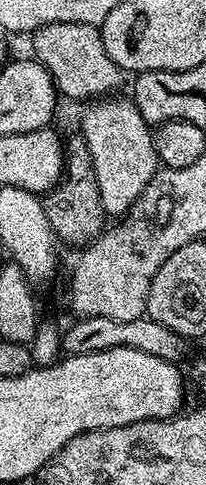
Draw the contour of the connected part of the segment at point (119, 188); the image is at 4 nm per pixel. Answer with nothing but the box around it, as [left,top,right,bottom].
[80,99,161,218]

